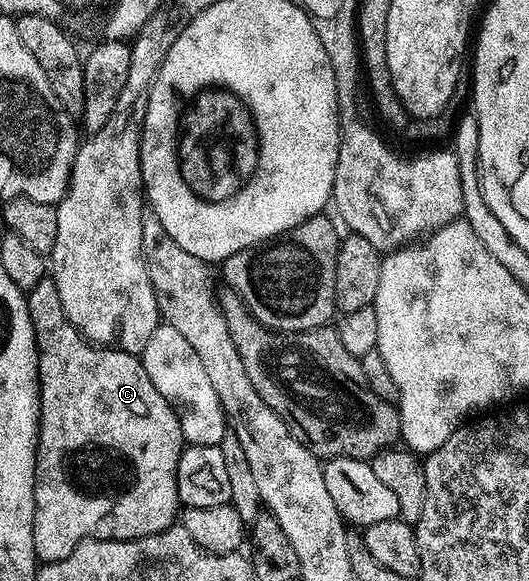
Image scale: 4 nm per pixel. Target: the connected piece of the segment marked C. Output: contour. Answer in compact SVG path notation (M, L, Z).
M46 276L27 291L29 303L29 319L33 325L33 336L37 341L37 389L39 391L39 425L37 427L37 467L35 468L35 512L33 513L33 543L38 559L42 563L58 562L71 556L78 544L90 540L108 540L126 542L132 538L146 538L152 534L163 532L174 525L179 518L177 501L177 464L183 449L183 439L179 420L175 412L155 392L155 384L151 384L151 376L143 368L140 357L128 354L126 350L110 350L94 346L85 341L78 330L67 320L63 312L63 304L59 300L59 288L55 288L52 277Z

